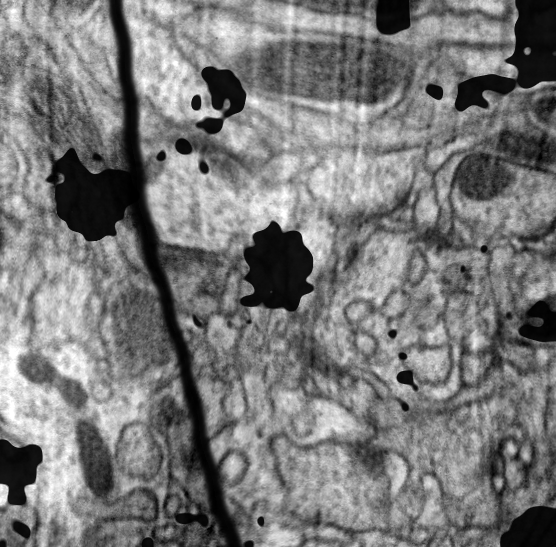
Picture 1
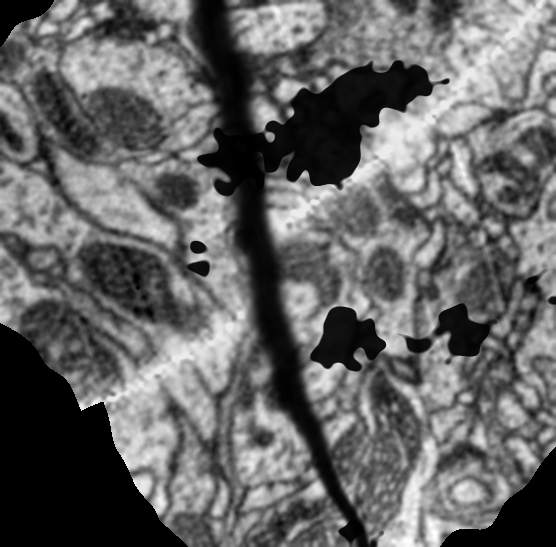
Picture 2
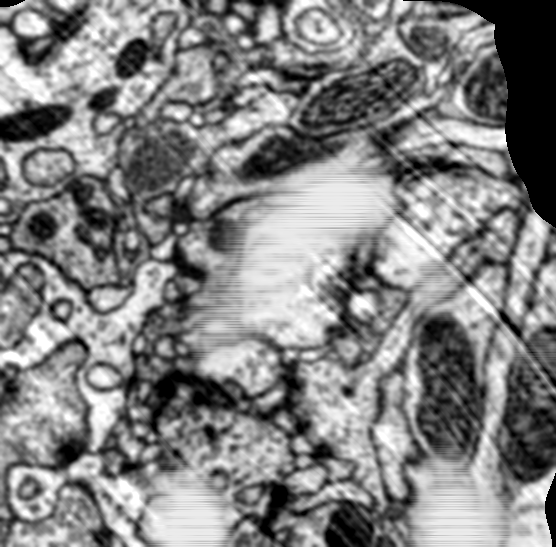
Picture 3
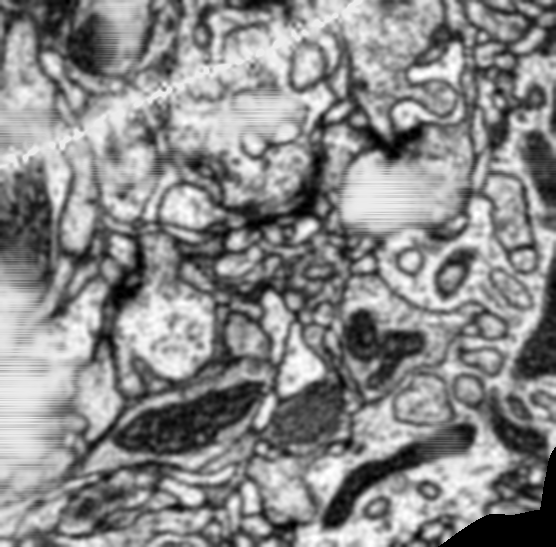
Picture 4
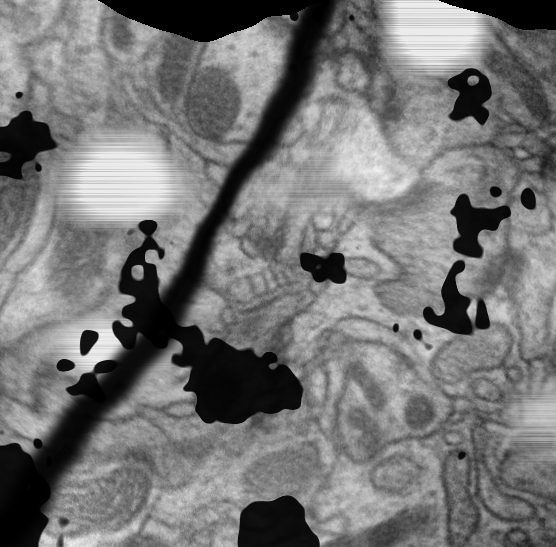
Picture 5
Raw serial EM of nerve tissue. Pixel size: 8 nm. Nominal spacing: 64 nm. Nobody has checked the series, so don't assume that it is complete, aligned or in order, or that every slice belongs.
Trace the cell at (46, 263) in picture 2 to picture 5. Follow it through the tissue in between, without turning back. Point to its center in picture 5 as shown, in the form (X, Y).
(64, 128)

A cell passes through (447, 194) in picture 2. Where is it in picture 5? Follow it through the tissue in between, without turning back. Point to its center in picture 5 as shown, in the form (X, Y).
(318, 381)

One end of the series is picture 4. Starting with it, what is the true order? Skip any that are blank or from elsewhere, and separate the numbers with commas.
4, 1, 3, 5, 2

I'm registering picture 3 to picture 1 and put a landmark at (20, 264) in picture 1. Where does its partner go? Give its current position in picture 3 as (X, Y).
(214, 33)

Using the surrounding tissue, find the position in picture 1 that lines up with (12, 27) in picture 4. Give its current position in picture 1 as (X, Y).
(512, 102)

